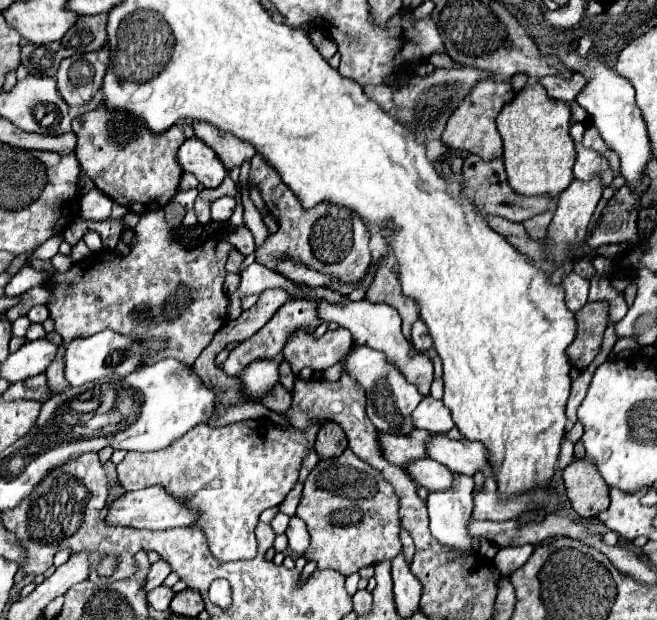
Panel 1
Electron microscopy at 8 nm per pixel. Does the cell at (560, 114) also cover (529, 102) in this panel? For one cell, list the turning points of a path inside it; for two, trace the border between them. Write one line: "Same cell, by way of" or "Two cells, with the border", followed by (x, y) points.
Same cell, by way of (555, 118)

